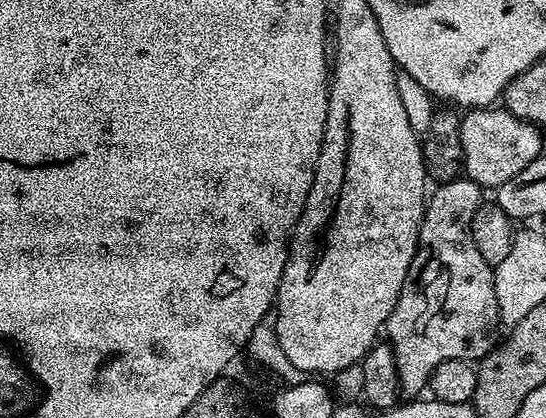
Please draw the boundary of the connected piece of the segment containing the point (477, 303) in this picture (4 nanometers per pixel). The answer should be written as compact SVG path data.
M455 179L435 186L424 207L424 221L420 224L420 238L410 271L402 283L396 305L390 311L383 332L388 333L387 344L392 348L396 370L400 380L400 391L405 398L421 396L420 388L427 386L434 367L446 363L446 359L462 359L475 362L494 347L492 332L501 324L498 299L494 295L494 269L482 259L472 238L472 219L482 204L481 186L467 179Z

